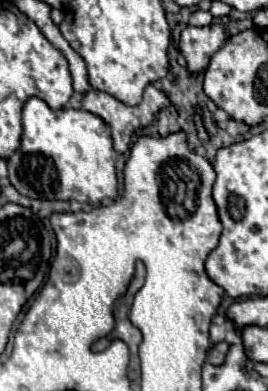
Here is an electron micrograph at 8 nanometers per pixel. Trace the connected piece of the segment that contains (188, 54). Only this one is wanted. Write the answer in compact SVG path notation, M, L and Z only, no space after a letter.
M223 24L209 26L187 26L181 32L179 52L187 60L189 74L201 74L207 70L211 56L223 48L227 36Z

